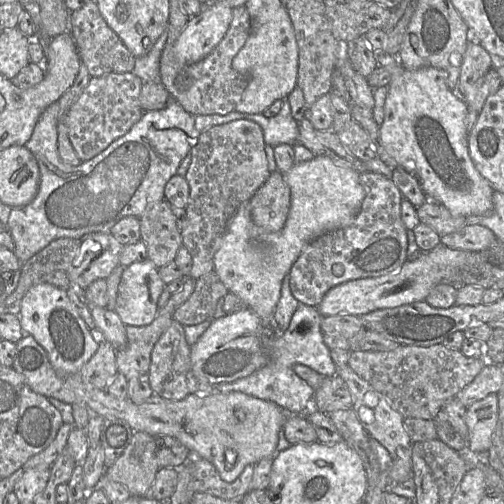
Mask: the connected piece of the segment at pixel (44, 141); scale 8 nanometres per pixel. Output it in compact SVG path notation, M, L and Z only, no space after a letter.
M170 99L165 108L144 111L140 120L122 137L114 140L94 158L82 161L78 166L65 164L58 154L57 123L59 104L52 103L40 115L25 147L34 155L39 166L39 186L34 199L26 206L12 208L6 225L14 242L14 254L20 263L59 238L81 239L90 233L109 234L111 228L122 218L140 218L152 204L164 199L164 187L177 174L178 167L199 137L195 128L194 115L187 112L178 102Z

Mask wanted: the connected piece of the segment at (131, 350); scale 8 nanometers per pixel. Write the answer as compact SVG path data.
M186 278L184 286L178 292L171 295L167 304L158 311L151 324L147 326L125 326L127 344L123 348L116 349L116 362L118 372L123 374L127 378L127 381L134 376L148 375L151 365L151 353L156 342L171 324L175 310L192 294L195 284L195 279Z

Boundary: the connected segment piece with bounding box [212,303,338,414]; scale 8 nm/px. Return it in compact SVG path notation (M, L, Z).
M300 303L293 314L290 326L280 337L275 337L274 330L269 329L262 334L263 346L268 350L269 354L268 363L247 377L231 383L213 385L212 394L242 392L261 400L273 402L283 410L306 414L312 404L316 405L315 389L295 373L293 370L294 365L302 364L326 377L336 375L338 370L331 358L331 350L323 340L321 332L322 319L323 316L319 313L317 307Z

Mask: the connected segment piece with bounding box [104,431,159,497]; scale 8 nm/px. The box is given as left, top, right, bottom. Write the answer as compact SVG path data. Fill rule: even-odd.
M136 431L115 464L105 469L104 476L122 484L132 496L144 497L158 470L156 437Z

